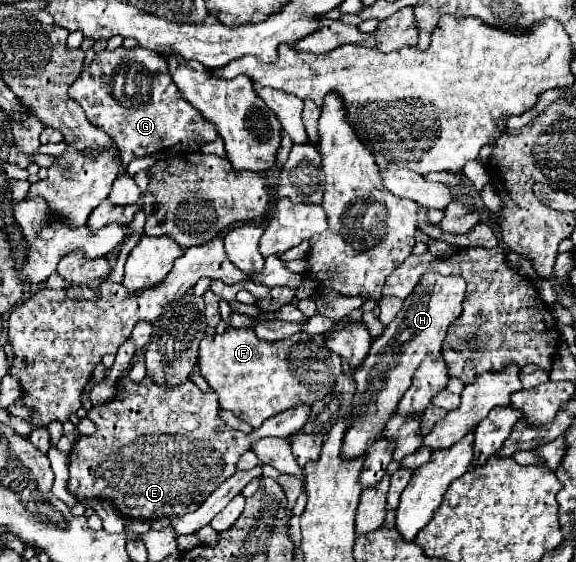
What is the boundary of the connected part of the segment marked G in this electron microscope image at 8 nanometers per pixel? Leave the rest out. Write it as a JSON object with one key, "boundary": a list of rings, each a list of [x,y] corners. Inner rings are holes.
{"boundary":[[[116,48],[112,52],[104,50],[100,54],[94,56],[92,64],[88,66],[88,70],[82,74],[82,78],[76,80],[78,84],[72,84],[68,94],[72,100],[76,100],[84,112],[86,118],[100,130],[104,130],[106,134],[112,136],[112,140],[116,142],[116,146],[120,148],[122,154],[122,162],[130,164],[134,158],[140,156],[150,156],[150,154],[158,154],[178,142],[184,140],[216,140],[218,138],[218,130],[212,122],[208,122],[200,110],[196,110],[194,106],[190,106],[190,102],[186,102],[182,98],[182,94],[178,92],[170,72],[168,72],[168,62],[166,56],[154,52],[154,50],[146,50],[146,48]]]}

